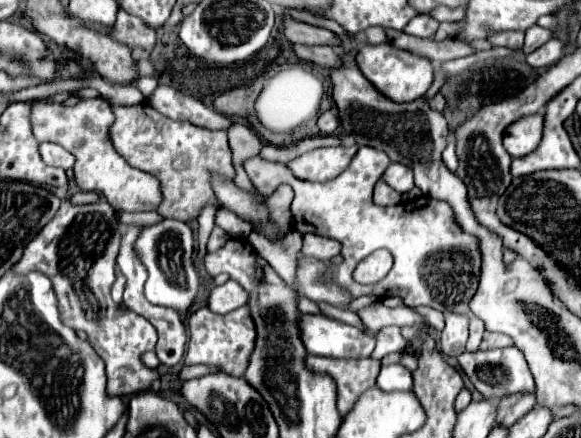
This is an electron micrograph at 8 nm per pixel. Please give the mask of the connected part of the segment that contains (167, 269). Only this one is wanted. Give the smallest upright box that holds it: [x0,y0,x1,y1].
[134,219,200,311]

